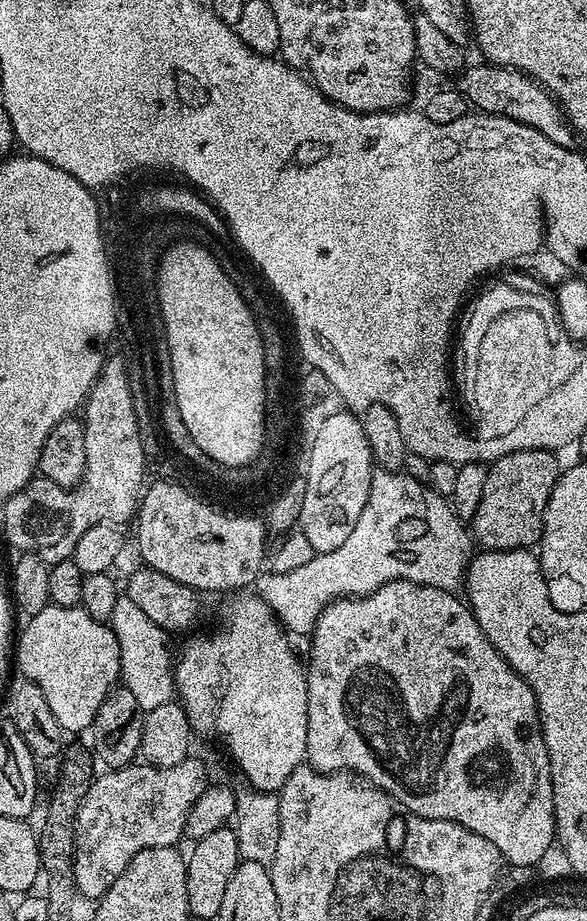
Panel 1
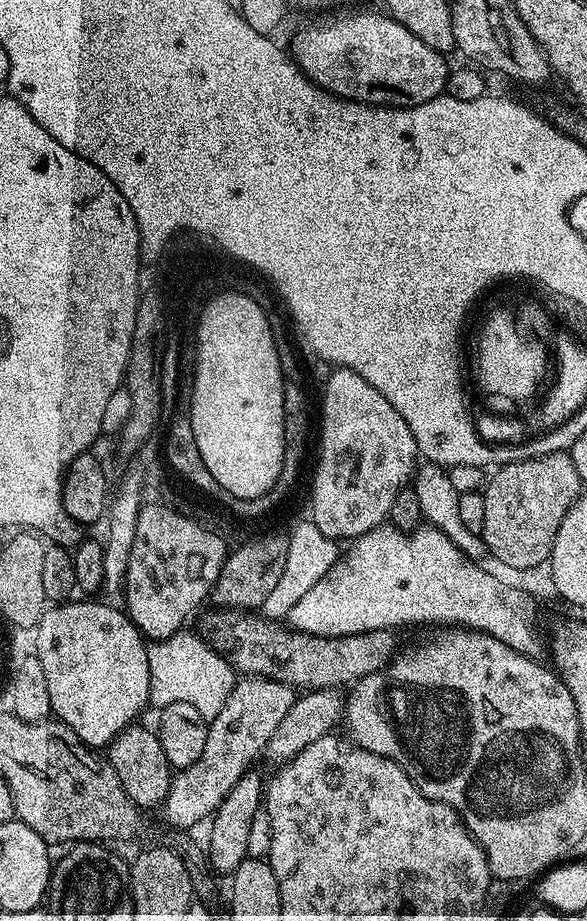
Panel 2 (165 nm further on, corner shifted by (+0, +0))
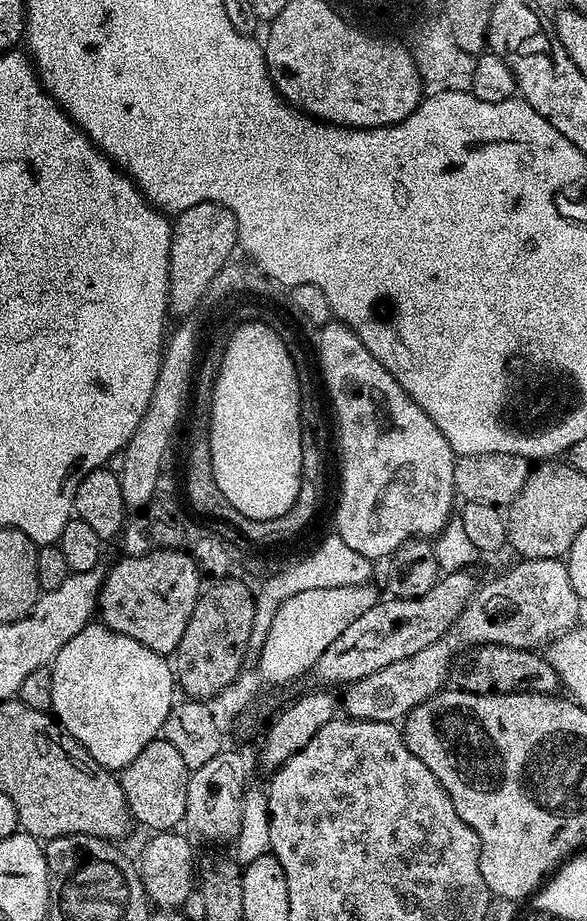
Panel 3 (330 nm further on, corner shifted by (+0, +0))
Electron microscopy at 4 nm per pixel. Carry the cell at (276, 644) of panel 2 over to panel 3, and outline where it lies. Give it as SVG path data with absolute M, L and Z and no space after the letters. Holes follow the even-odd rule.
M501 644L465 647L451 661L450 680L451 683L456 683L453 685L459 691L486 694L487 696L491 692L546 692L556 694L562 688L560 675L550 666L545 655L531 648L511 648Z

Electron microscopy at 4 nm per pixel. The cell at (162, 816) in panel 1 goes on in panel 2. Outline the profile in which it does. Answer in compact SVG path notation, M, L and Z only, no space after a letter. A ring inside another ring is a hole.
M265 676L244 678L237 683L230 698L226 698L226 706L222 706L218 718L208 724L202 758L198 758L194 766L173 775L168 797L162 805L162 813L173 829L192 830L195 824L203 820L205 823L211 817L226 794L234 790L234 782L238 782L238 778L242 778L255 765L252 763L256 756L258 760L266 742L270 742L270 734L278 730L278 722L286 718L286 712L296 701L297 695L297 689L277 680L268 680Z

